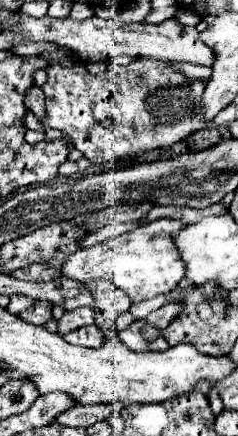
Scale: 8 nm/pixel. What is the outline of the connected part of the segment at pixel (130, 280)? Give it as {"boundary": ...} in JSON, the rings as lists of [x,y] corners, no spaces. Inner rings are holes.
{"boundary":[[[156,219],[152,223],[136,227],[134,231],[110,237],[94,247],[80,249],[74,255],[70,255],[60,267],[60,275],[80,283],[96,279],[112,281],[132,299],[132,303],[152,299],[160,293],[168,293],[184,277],[184,261],[180,259],[172,241],[172,233],[180,227],[184,227],[180,221]]]}

